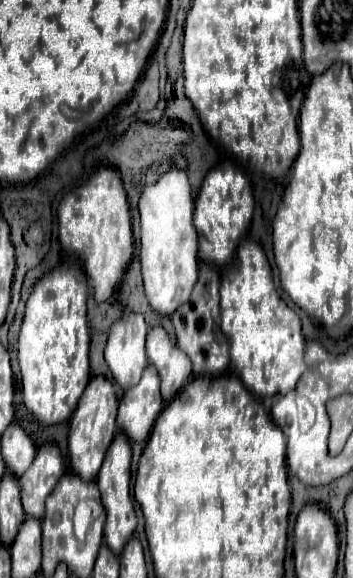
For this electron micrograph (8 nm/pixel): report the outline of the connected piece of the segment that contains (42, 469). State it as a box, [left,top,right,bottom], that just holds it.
[19,441,63,519]

